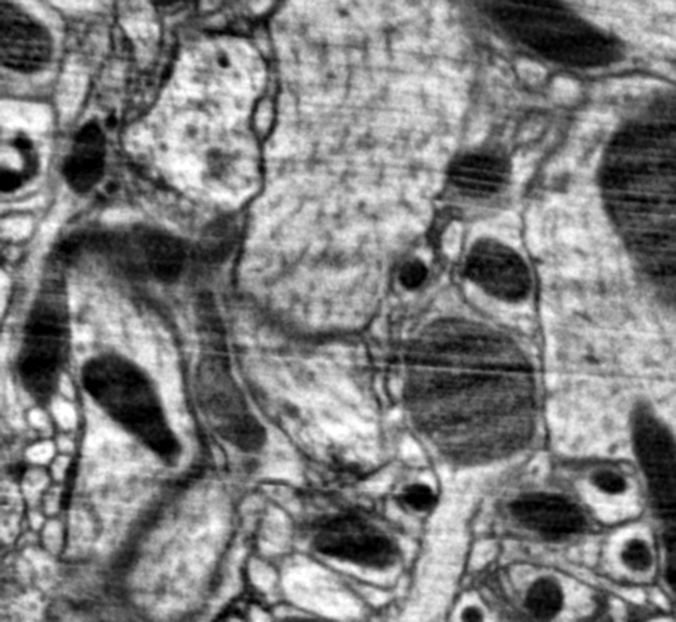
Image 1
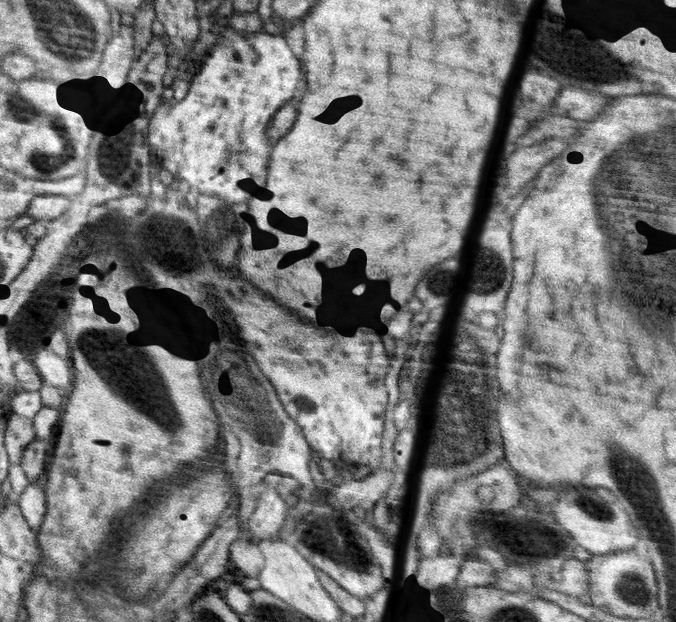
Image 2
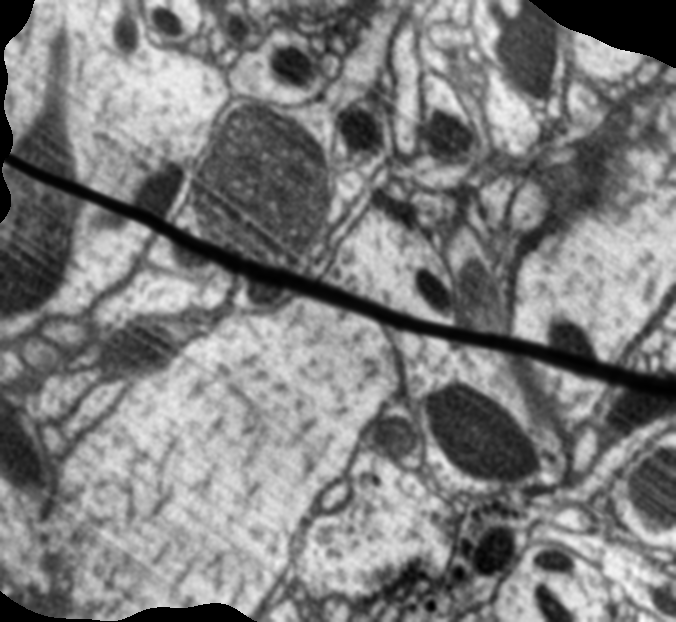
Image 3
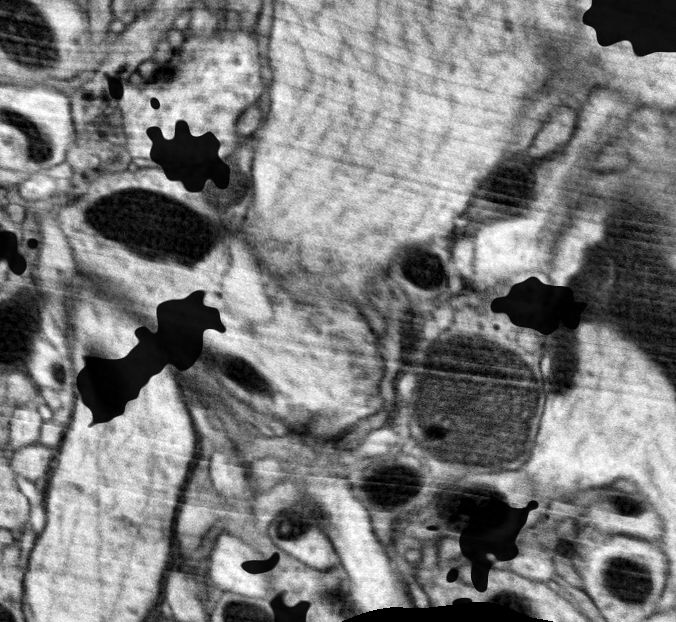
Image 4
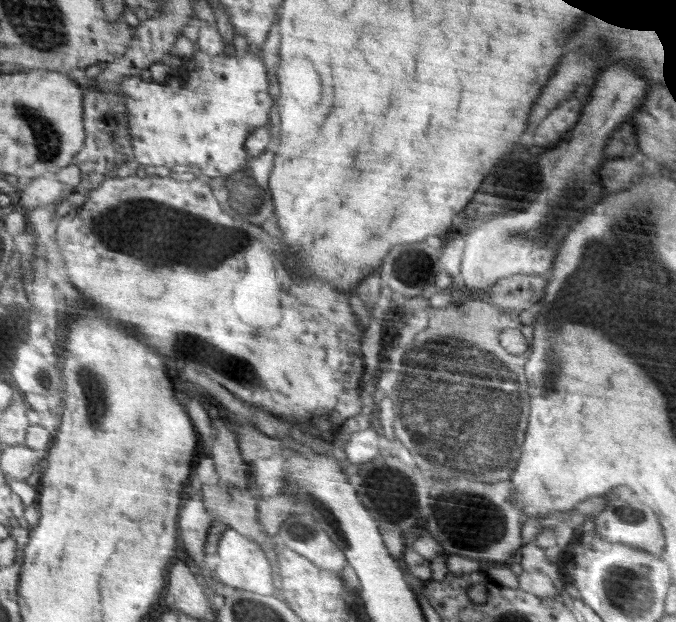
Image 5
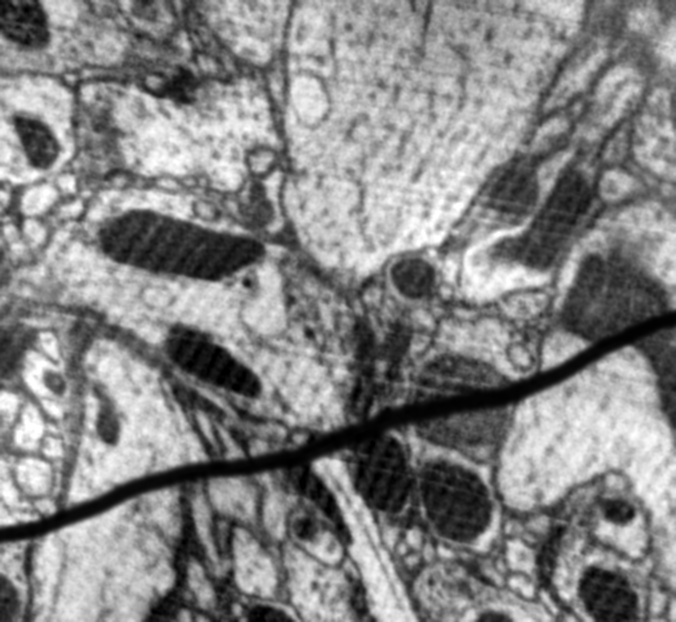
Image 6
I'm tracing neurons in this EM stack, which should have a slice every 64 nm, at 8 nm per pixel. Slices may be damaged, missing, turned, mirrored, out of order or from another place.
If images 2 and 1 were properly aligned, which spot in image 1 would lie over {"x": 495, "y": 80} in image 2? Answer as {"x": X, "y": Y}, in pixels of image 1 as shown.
{"x": 448, "y": 61}

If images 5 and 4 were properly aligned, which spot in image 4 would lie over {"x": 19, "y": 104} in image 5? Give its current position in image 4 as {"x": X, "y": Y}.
{"x": 9, "y": 111}

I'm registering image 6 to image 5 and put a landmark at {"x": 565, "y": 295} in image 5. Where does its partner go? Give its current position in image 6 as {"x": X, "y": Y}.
{"x": 566, "y": 307}

